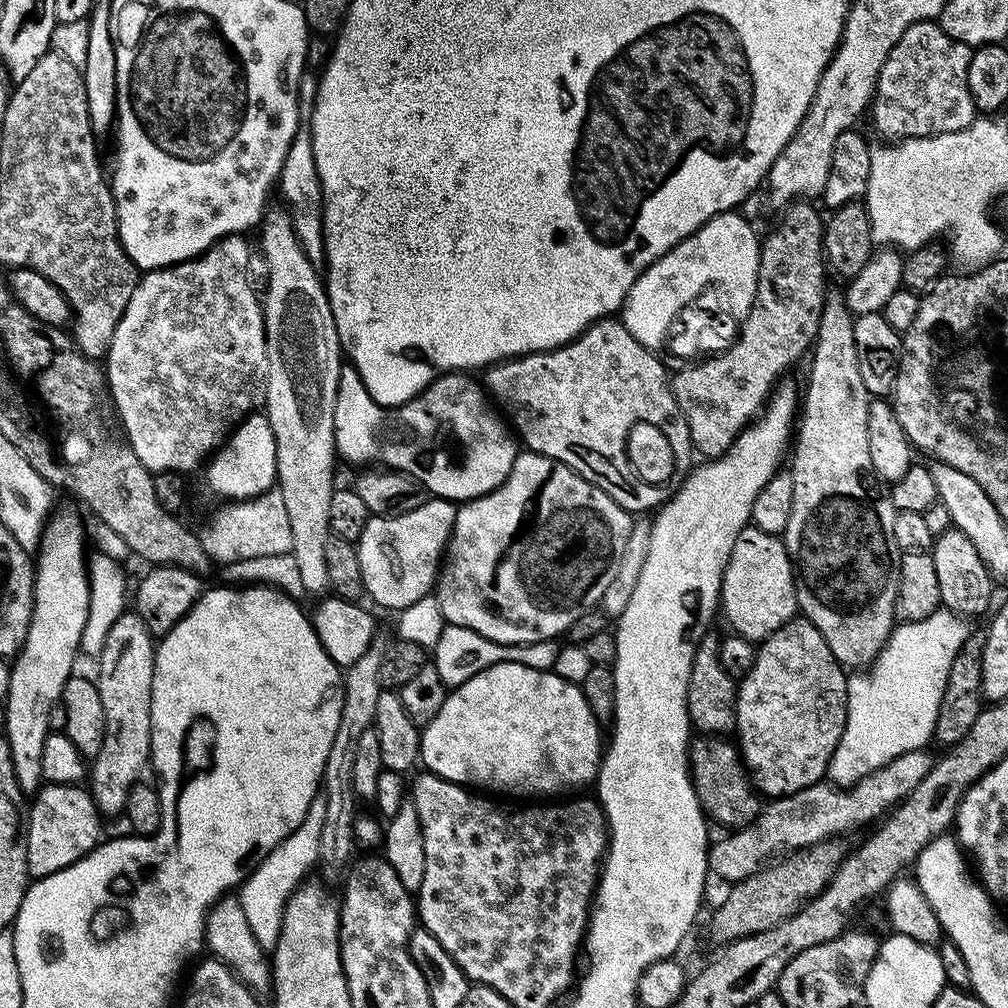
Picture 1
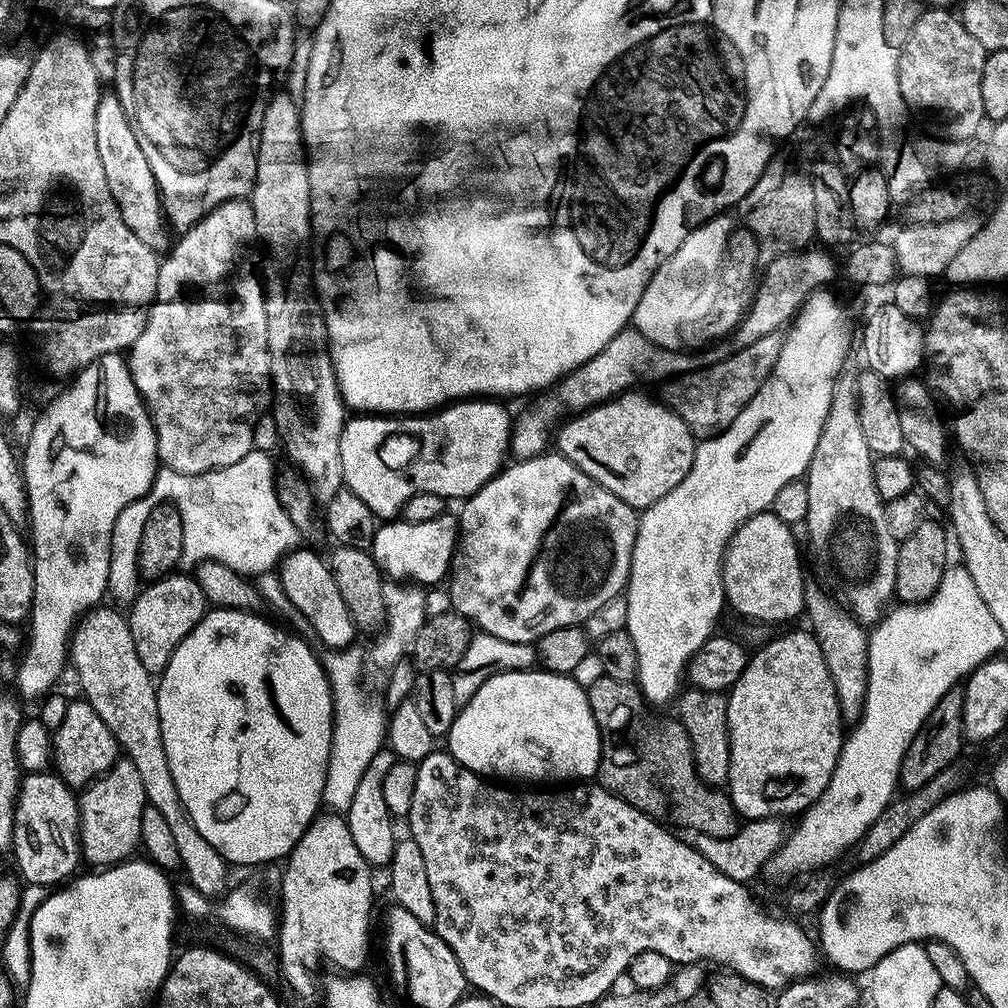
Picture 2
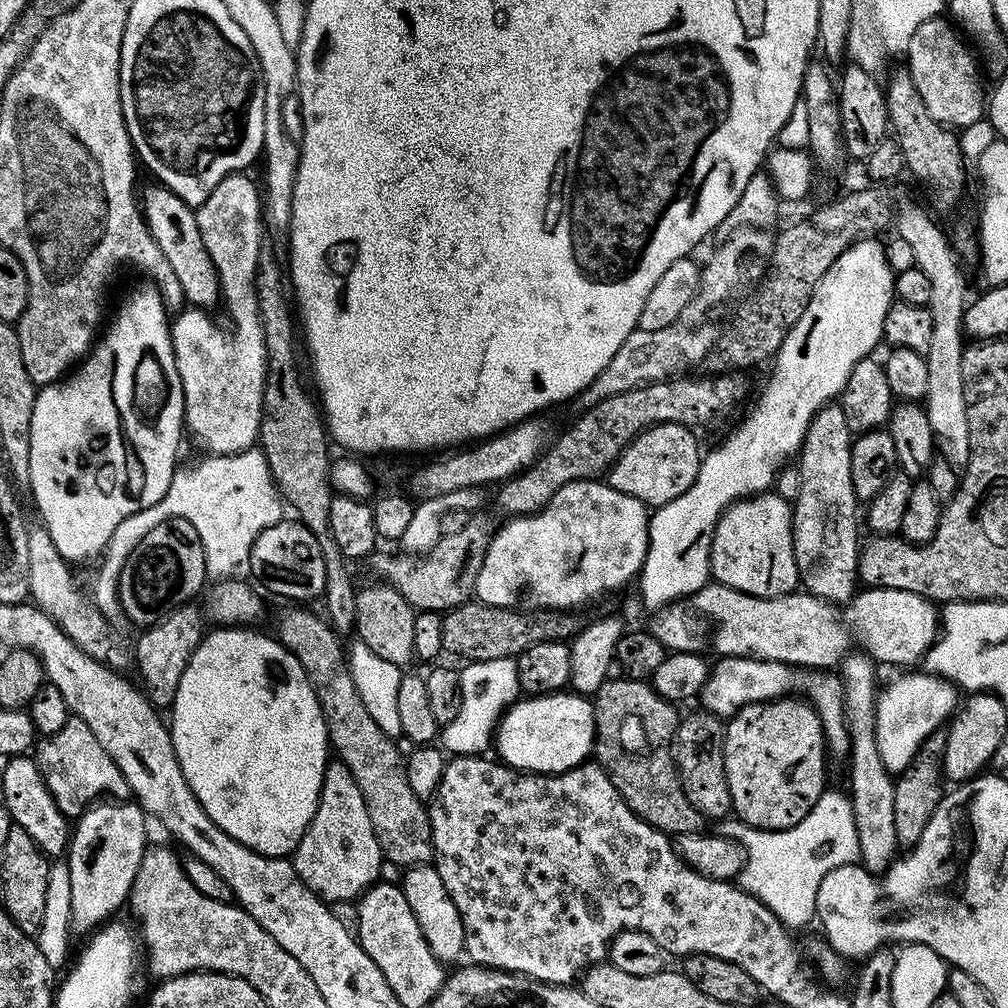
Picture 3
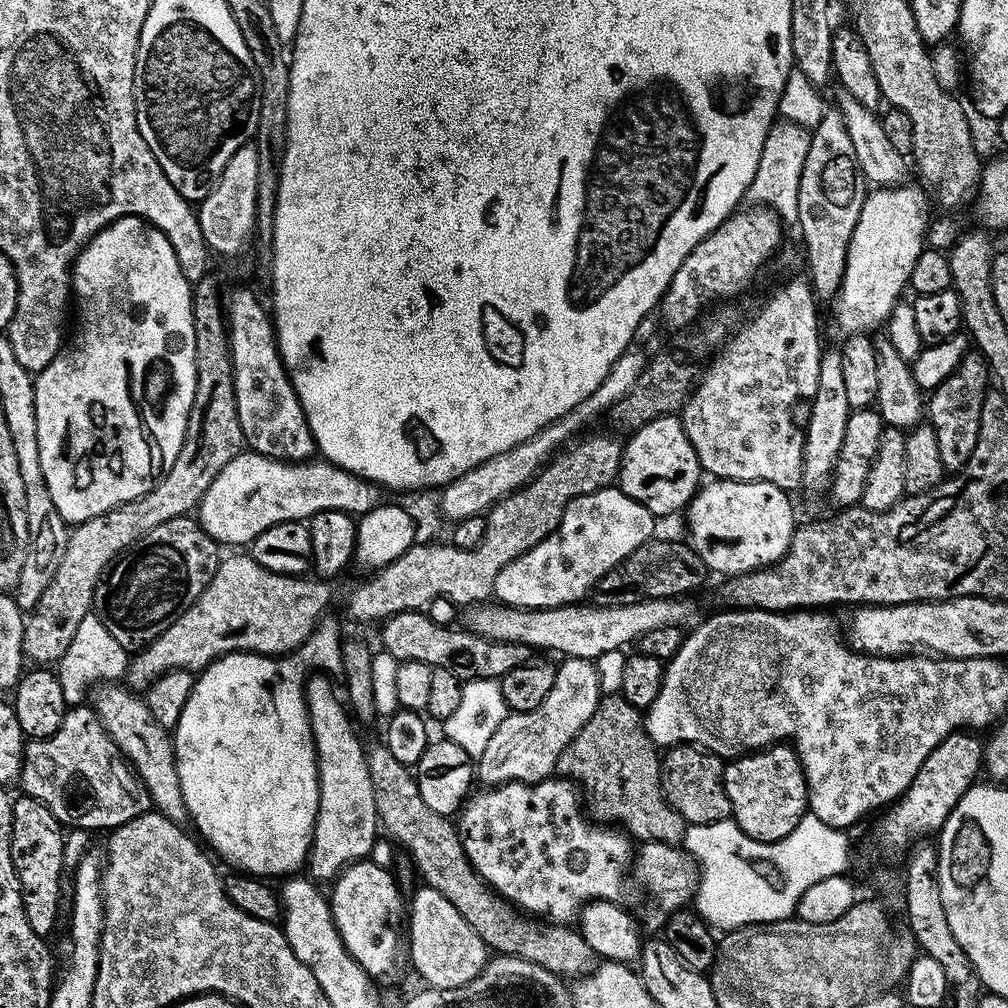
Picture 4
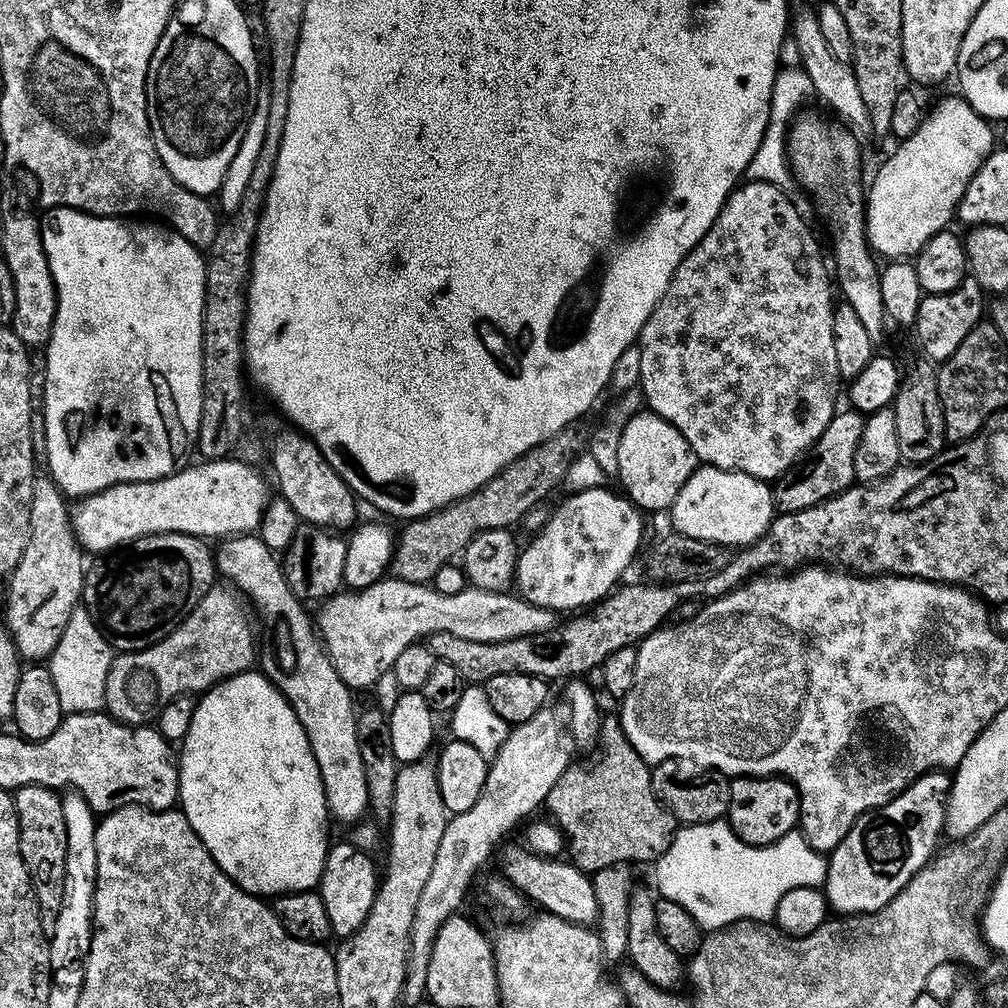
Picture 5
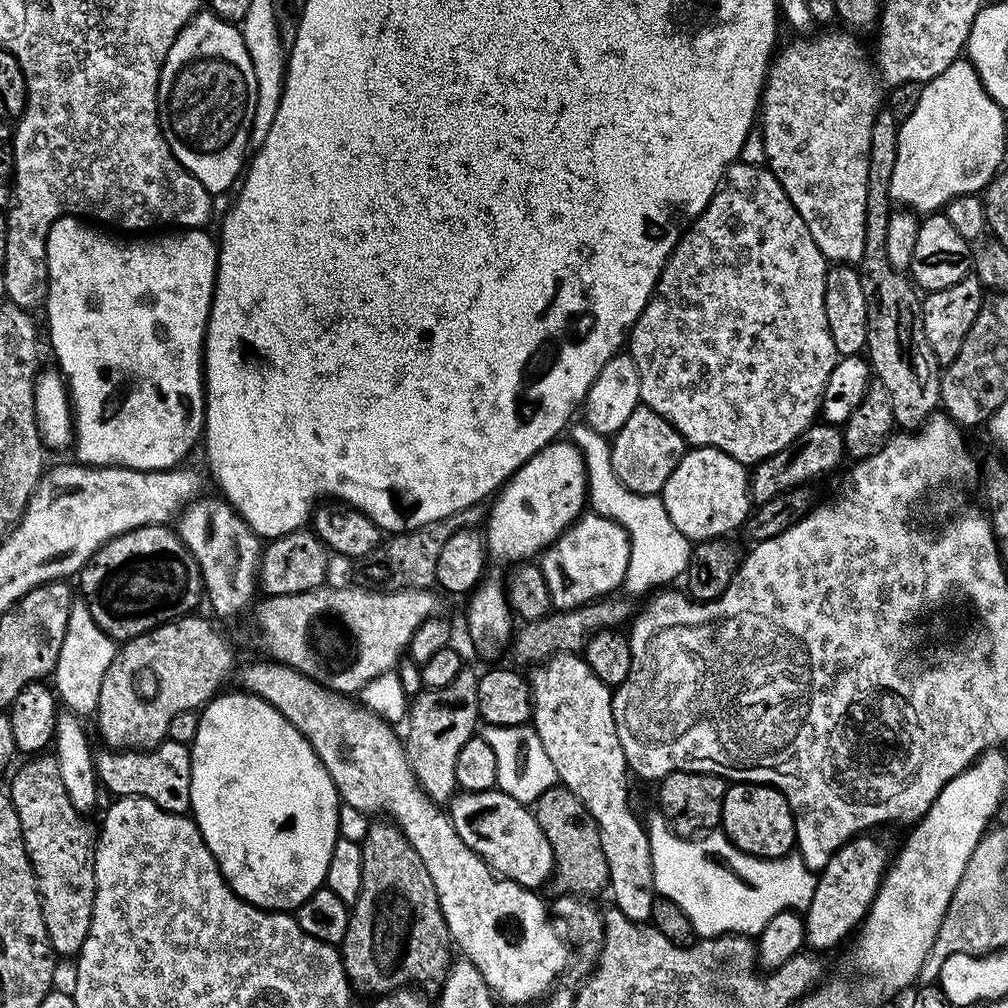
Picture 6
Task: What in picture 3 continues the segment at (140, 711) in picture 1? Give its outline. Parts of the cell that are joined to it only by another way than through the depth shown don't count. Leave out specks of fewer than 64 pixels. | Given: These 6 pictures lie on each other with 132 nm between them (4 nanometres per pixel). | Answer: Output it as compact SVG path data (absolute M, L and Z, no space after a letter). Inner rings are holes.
M96 802L75 821L66 849L70 872L70 920L73 933L91 934L128 903L144 849L149 847L146 813L135 802Z

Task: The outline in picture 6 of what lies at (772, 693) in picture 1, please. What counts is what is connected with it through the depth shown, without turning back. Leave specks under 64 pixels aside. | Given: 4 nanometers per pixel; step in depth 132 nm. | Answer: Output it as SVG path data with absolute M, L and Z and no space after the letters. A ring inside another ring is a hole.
M729 783L722 802L720 828L735 848L752 856L758 856L761 860L779 860L796 848L796 819L792 816L792 807L785 796L769 784Z

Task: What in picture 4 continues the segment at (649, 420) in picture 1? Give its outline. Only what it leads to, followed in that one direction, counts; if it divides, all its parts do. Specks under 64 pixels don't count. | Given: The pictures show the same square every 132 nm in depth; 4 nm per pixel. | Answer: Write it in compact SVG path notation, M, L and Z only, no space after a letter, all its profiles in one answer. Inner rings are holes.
M676 414L659 416L627 439L620 461L620 491L646 506L654 517L683 513L702 484L698 454L694 454L694 446L690 446L690 438L686 438L683 419Z

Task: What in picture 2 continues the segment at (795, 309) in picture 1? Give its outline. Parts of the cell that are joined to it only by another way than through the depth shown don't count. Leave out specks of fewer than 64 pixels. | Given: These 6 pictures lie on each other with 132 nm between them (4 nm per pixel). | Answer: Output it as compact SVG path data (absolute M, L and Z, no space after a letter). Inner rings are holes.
M779 331L770 333L717 365L676 376L663 385L663 403L679 414L693 436L717 436L732 425L734 418L742 414L750 398L758 394L762 382L766 382L766 378L774 370L774 362L778 362L778 354L782 354L783 345L784 336Z

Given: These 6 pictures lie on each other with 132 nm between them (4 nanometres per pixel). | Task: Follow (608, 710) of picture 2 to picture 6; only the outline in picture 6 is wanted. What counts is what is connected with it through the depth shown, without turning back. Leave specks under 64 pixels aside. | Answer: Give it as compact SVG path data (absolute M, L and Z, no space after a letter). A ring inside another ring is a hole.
M557 786L543 792L534 805L536 821L546 834L552 851L552 875L550 888L556 894L583 894L595 897L595 892L604 892L608 887L606 854L602 854L600 827L594 822L590 810L568 788Z

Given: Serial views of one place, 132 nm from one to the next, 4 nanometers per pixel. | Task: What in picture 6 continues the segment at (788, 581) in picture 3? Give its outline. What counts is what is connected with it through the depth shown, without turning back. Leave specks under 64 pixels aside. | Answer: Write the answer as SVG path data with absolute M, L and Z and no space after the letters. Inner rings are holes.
M689 447L678 466L674 466L674 474L666 478L662 493L670 522L692 542L727 537L727 532L736 527L737 531L750 515L749 475L745 465L722 450Z

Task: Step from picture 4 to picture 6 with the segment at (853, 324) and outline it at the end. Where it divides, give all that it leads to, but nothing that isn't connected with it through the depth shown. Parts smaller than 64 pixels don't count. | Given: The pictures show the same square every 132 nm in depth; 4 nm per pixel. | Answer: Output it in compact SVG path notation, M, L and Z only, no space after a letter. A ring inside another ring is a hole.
M961 58L946 66L942 74L921 87L914 112L899 121L898 158L894 158L889 201L897 200L897 205L920 214L936 214L954 198L983 193L1004 164L1004 116L1005 109L986 94L971 60Z

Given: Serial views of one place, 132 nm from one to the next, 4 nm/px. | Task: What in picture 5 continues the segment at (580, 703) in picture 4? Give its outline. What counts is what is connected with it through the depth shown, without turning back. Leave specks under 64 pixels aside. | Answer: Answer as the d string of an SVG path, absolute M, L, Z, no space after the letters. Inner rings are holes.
M551 710L534 714L534 718L515 725L509 731L506 742L502 742L498 754L489 763L486 782L482 786L482 794L478 794L478 802L474 802L470 810L449 815L446 830L442 830L442 842L438 842L434 870L430 870L430 878L426 886L422 886L414 914L412 945L408 951L408 973L402 993L405 1005L425 999L432 943L435 942L439 928L459 909L456 907L463 902L472 875L487 862L494 844L519 820L527 821L533 815L531 812L543 805L554 782L558 782L568 765L573 763L572 752L574 753L572 737L568 735L561 717L559 720Z

